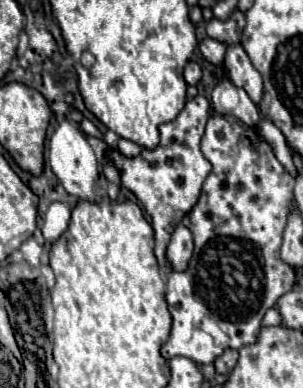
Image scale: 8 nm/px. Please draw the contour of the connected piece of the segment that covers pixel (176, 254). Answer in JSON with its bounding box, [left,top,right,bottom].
[166,224,194,272]

